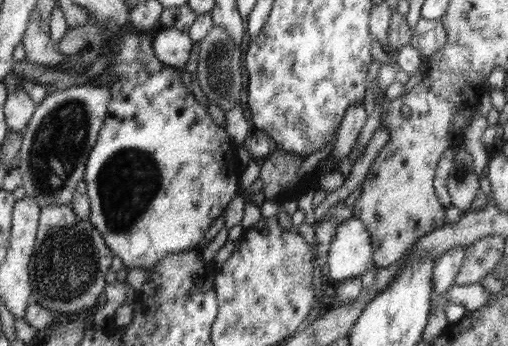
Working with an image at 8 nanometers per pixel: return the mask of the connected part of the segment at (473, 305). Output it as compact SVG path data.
M479 283L469 284L467 286L452 285L441 298L433 299L433 307L430 308L429 315L436 312L438 304L446 306L448 302L455 302L465 306L467 312L475 312L486 306L492 295Z

